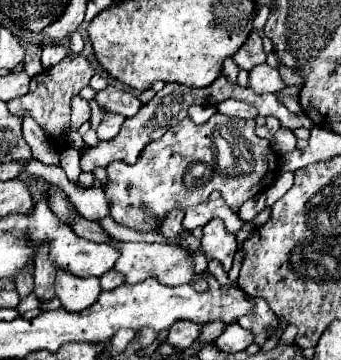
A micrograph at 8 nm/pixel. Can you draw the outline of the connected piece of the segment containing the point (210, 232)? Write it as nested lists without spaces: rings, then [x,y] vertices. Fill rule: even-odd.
[[[214,218],[204,226],[202,248],[204,248],[204,254],[208,260],[216,258],[228,272],[238,244],[236,244],[236,236],[226,230],[224,222],[220,222],[220,218]]]

